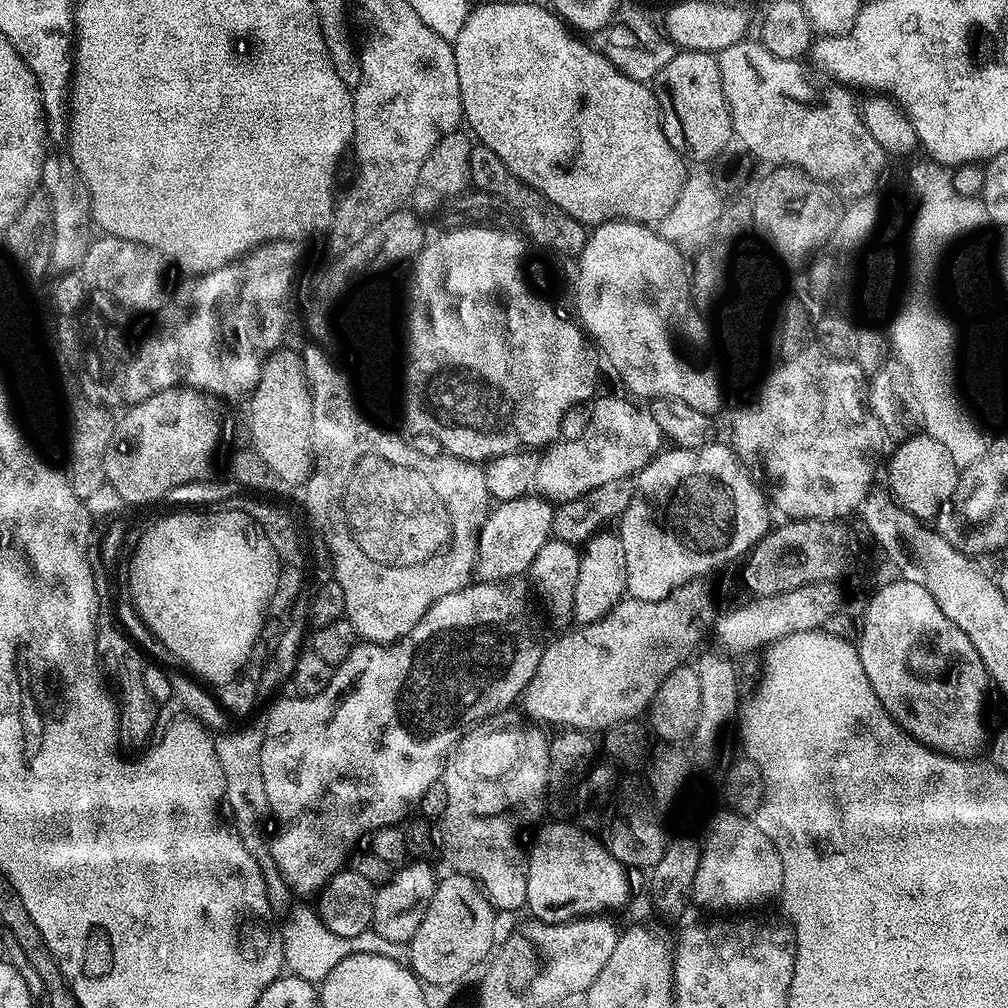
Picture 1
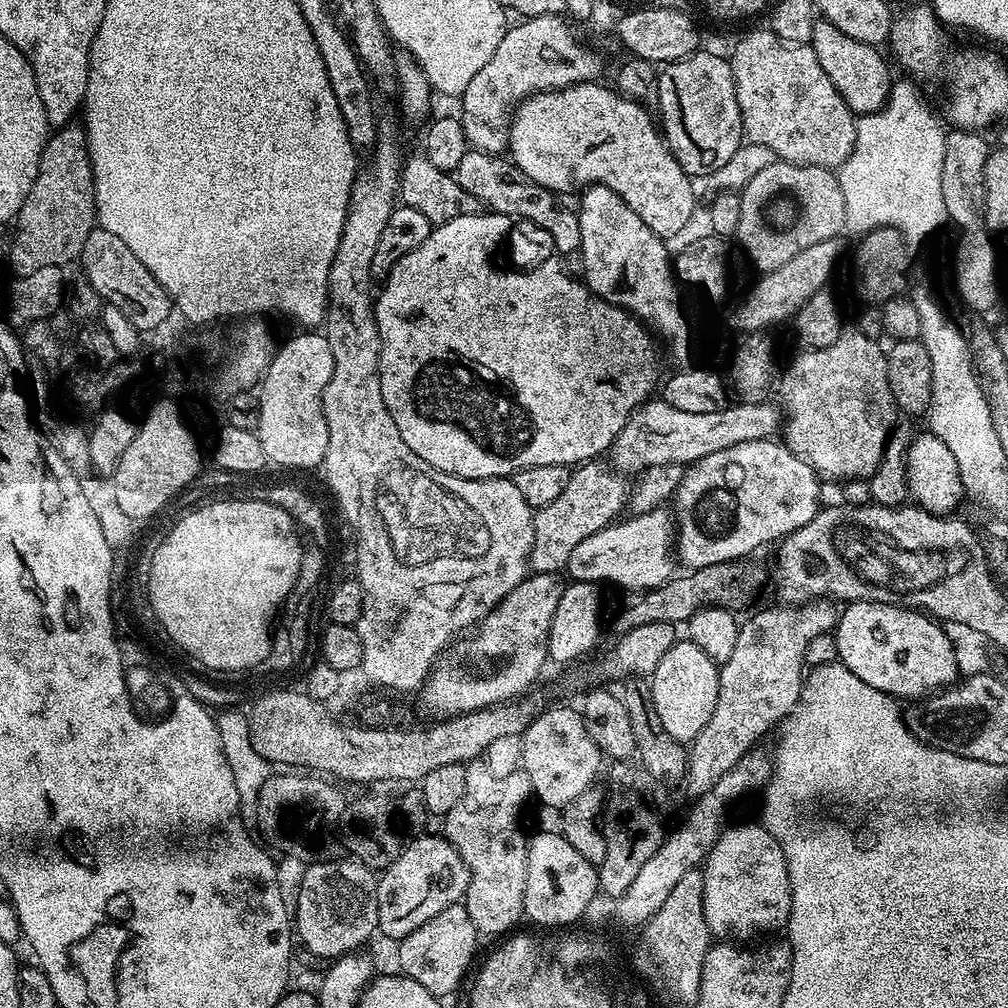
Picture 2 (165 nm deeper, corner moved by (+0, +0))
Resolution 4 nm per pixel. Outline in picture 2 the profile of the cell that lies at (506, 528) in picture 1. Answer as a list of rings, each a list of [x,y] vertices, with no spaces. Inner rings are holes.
[[[588,462],[577,467],[571,473],[566,490],[554,498],[545,508],[539,509],[532,517],[532,549],[528,562],[533,573],[559,573],[567,565],[570,554],[574,554],[574,546],[582,542],[582,538],[590,538],[598,530],[607,528],[613,523],[616,511],[620,508],[620,499],[627,497],[629,485],[624,485],[625,477],[615,471],[603,472],[595,468],[595,463]]]

